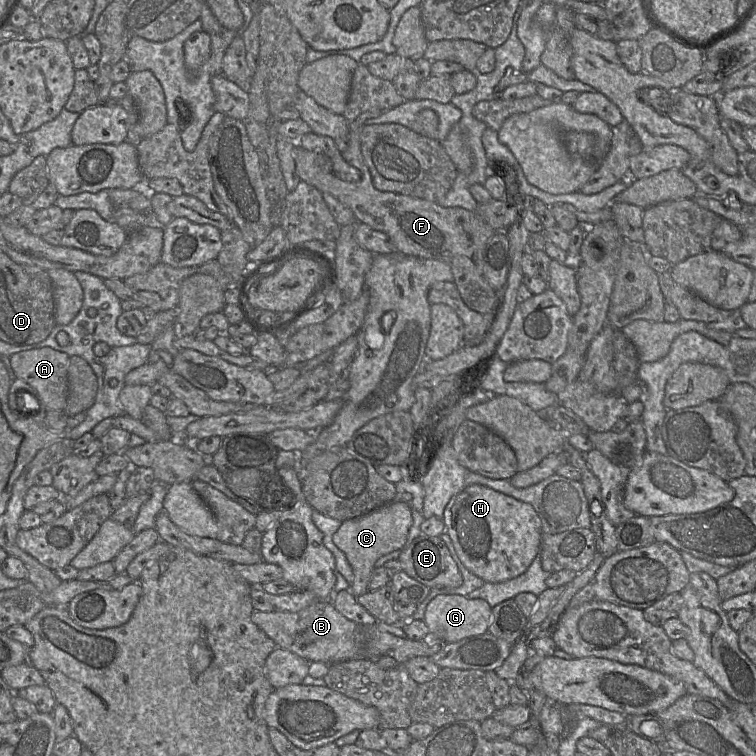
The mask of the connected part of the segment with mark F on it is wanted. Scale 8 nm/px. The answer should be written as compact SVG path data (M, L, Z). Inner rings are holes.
M359 117L349 123L349 145L341 152L344 160L360 171L359 181L348 182L338 178L332 172L332 163L326 155L300 146L294 148L297 175L321 193L334 196L354 213L358 222L386 233L396 252L447 263L466 306L484 316L490 315L496 304L497 291L483 277L483 250L496 231L475 211L461 207L443 207L429 200L377 190L361 152L360 131L364 125L365 120L360 120Z

